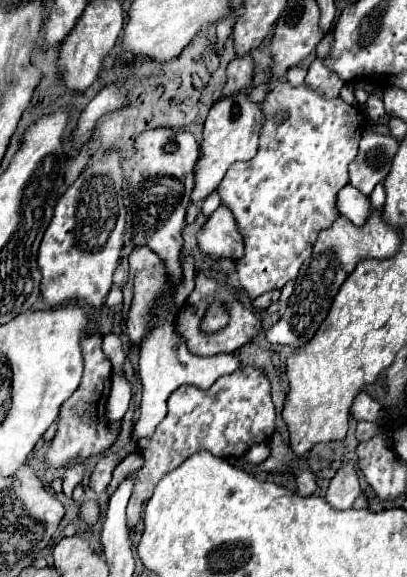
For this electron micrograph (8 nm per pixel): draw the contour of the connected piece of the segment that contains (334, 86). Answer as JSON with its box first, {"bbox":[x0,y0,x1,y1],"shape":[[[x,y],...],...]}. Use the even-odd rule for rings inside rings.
{"bbox":[305,57,343,97],"shape":[[[315,57],[309,65],[305,83],[321,93],[325,93],[327,97],[337,97],[339,89],[343,87],[343,81],[339,79],[337,73],[333,73],[331,69],[327,69],[325,59],[323,57]]]}

